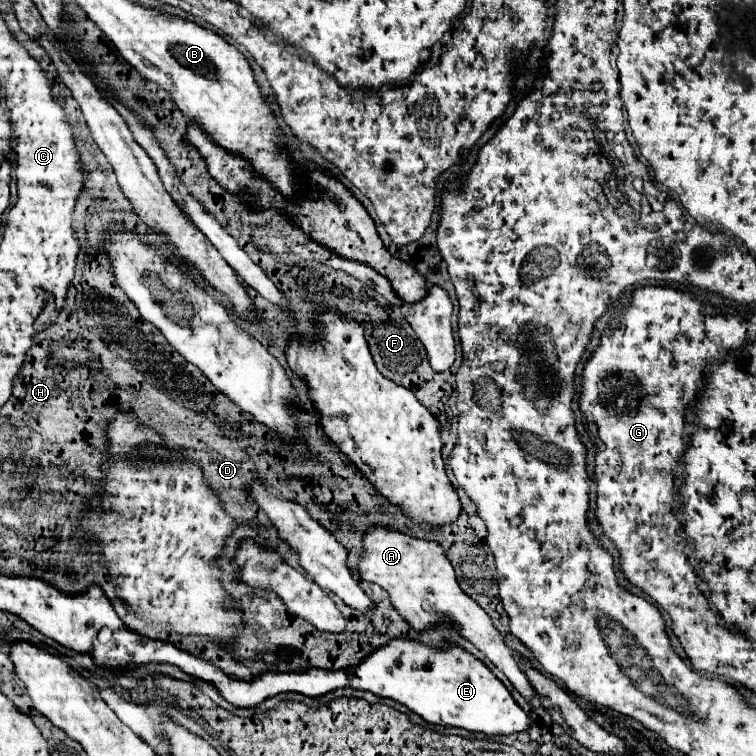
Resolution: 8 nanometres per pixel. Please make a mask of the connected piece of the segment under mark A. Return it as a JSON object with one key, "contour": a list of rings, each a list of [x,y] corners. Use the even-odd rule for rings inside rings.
{"contour":[[[384,525],[368,527],[368,531],[362,535],[362,555],[358,559],[358,571],[364,581],[372,581],[380,585],[390,595],[390,601],[396,607],[396,611],[414,629],[422,631],[438,623],[440,619],[452,621],[458,627],[458,631],[470,643],[474,643],[526,699],[532,699],[534,689],[520,671],[512,651],[508,649],[496,627],[492,625],[490,615],[460,589],[454,567],[446,559],[440,543],[406,535],[394,527],[384,527]]]}

